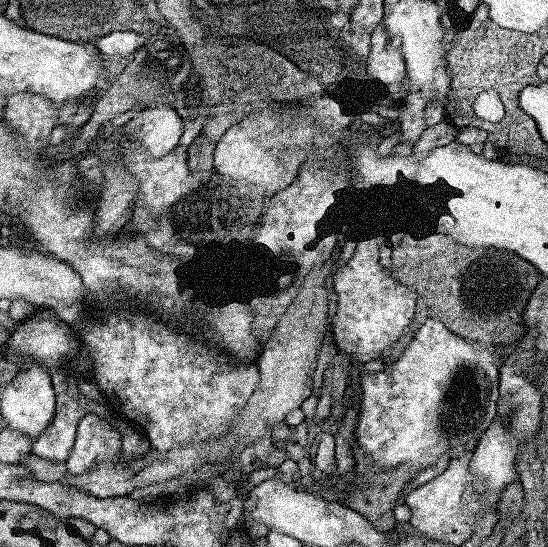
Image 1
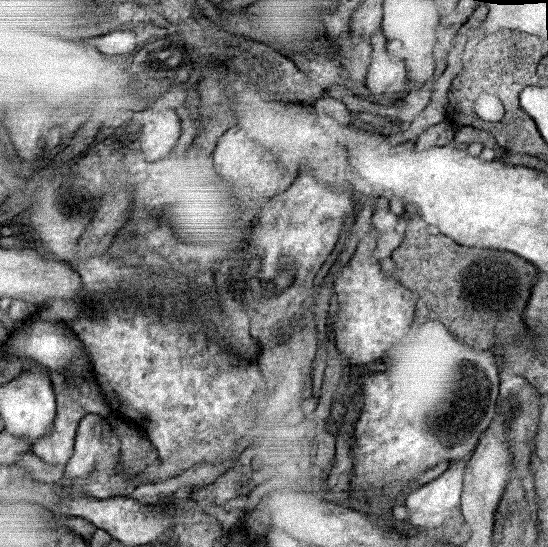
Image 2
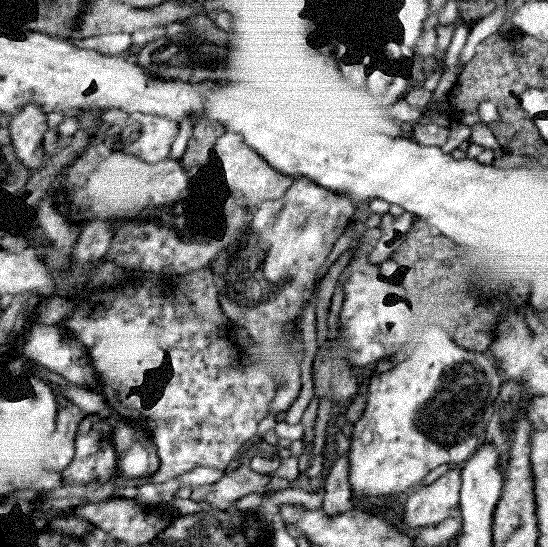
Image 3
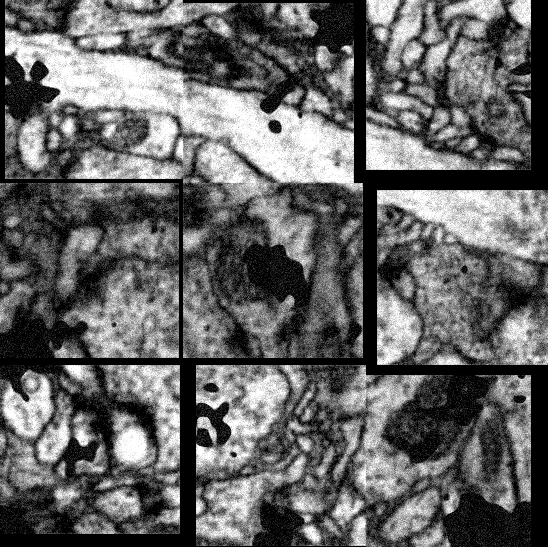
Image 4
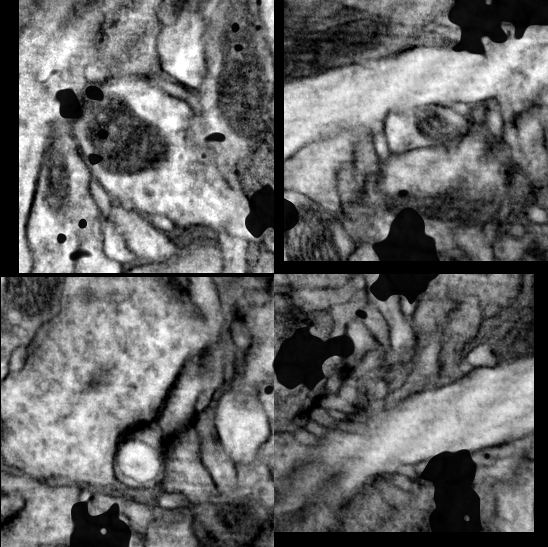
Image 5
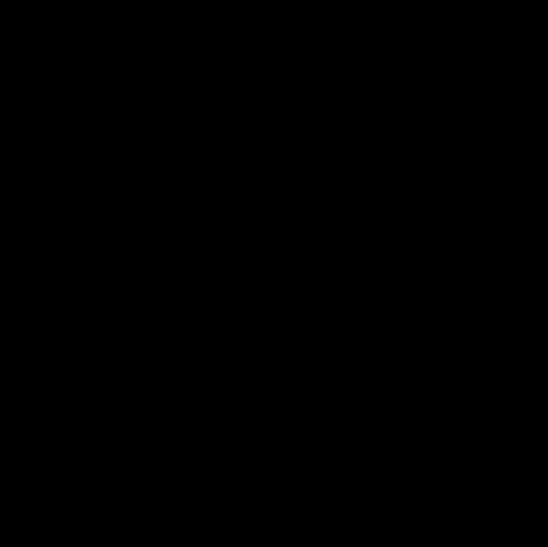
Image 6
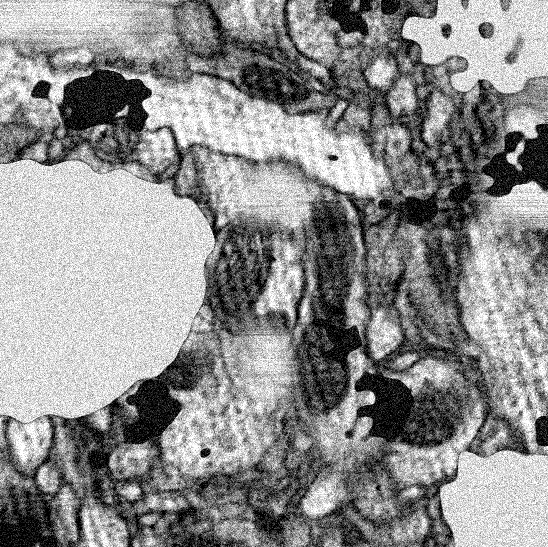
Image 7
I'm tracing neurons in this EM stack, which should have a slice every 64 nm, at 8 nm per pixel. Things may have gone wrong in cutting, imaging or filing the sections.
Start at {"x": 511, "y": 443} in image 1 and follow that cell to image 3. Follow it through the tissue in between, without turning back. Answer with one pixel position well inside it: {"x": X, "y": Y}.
{"x": 483, "y": 483}

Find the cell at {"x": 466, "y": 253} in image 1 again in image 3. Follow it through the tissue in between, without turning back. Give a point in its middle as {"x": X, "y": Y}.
{"x": 465, "y": 291}

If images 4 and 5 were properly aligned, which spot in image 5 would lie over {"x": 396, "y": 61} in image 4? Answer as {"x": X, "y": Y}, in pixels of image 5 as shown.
{"x": 393, "y": 332}

